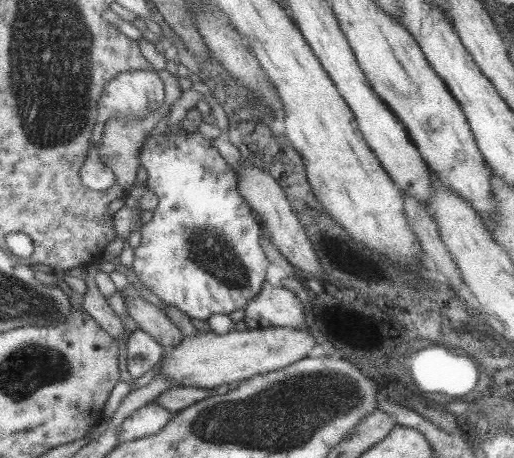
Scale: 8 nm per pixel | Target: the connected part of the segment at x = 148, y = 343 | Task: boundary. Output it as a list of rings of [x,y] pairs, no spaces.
[[[139,327],[131,333],[126,348],[127,367],[133,379],[148,373],[156,363],[160,363],[167,350],[152,335]]]

